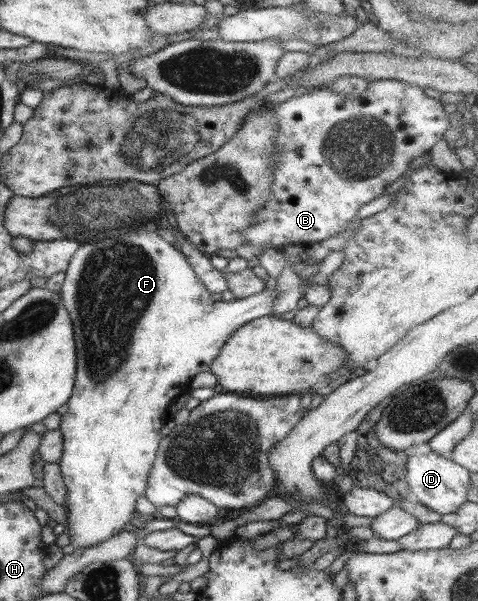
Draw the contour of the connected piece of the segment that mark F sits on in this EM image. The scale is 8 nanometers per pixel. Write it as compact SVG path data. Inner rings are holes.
M144 228L142 234L124 234L120 236L122 230L107 230L102 234L102 238L96 240L96 244L80 245L74 256L70 259L65 279L61 290L59 291L64 308L68 311L68 316L72 321L72 330L74 330L74 340L76 341L76 376L74 392L68 403L68 411L61 415L61 427L64 437L63 455L59 465L68 489L68 529L67 534L70 538L70 544L77 548L90 548L96 544L102 544L104 540L110 540L114 534L125 530L126 525L136 514L137 500L145 494L148 486L149 470L155 461L155 455L158 452L160 441L163 439L160 434L160 428L164 421L171 418L168 412L168 406L174 402L178 396L190 393L189 388L192 378L200 372L209 370L212 361L220 354L222 347L227 340L247 322L270 315L273 312L274 302L278 298L279 289L268 291L264 289L260 294L244 299L234 299L230 302L217 303L210 298L211 292L204 286L204 283L196 276L195 270L188 264L185 256L179 251L178 247L171 245L158 235L155 229Z

